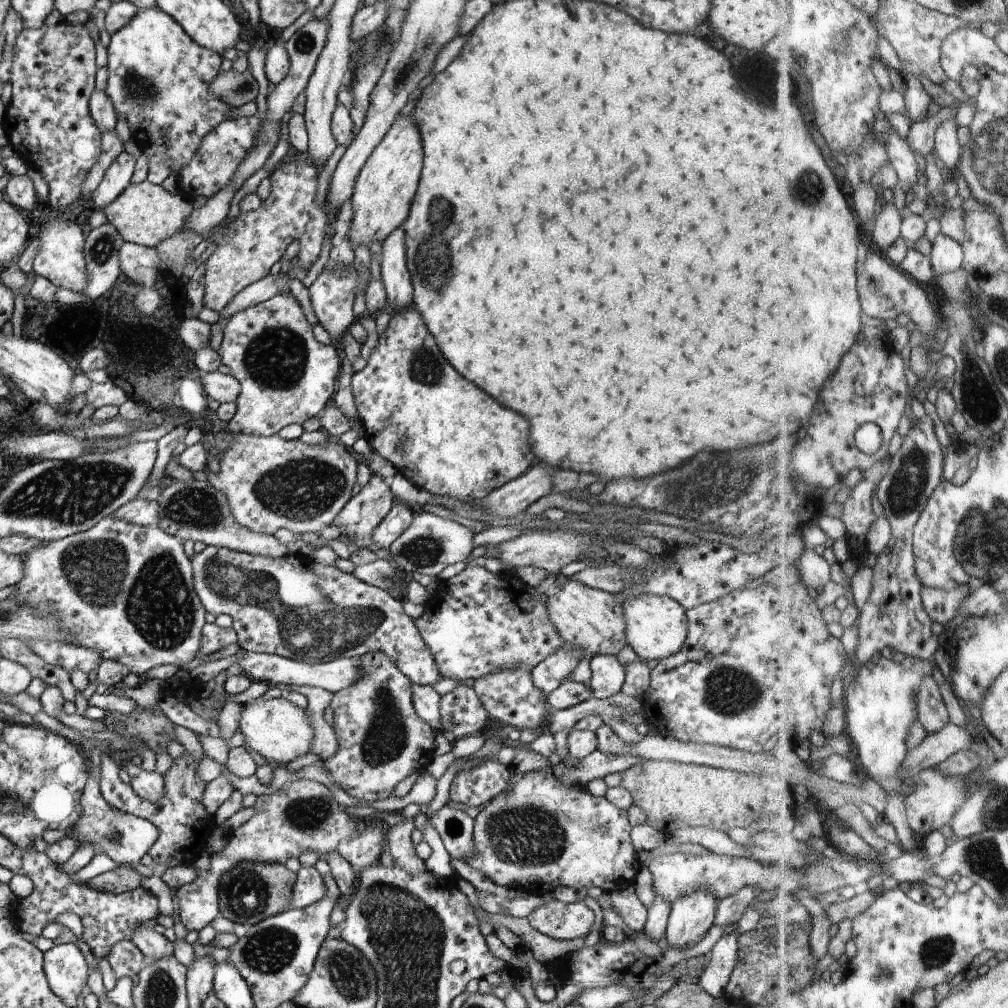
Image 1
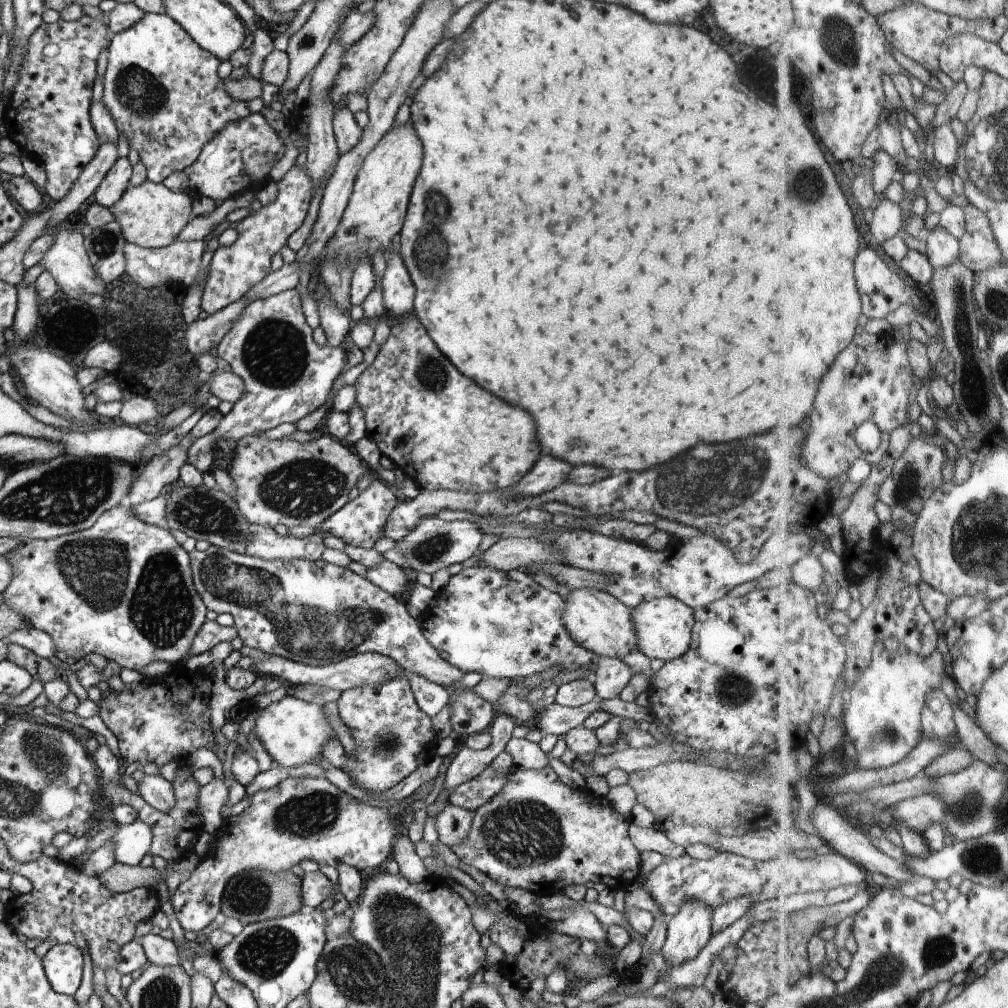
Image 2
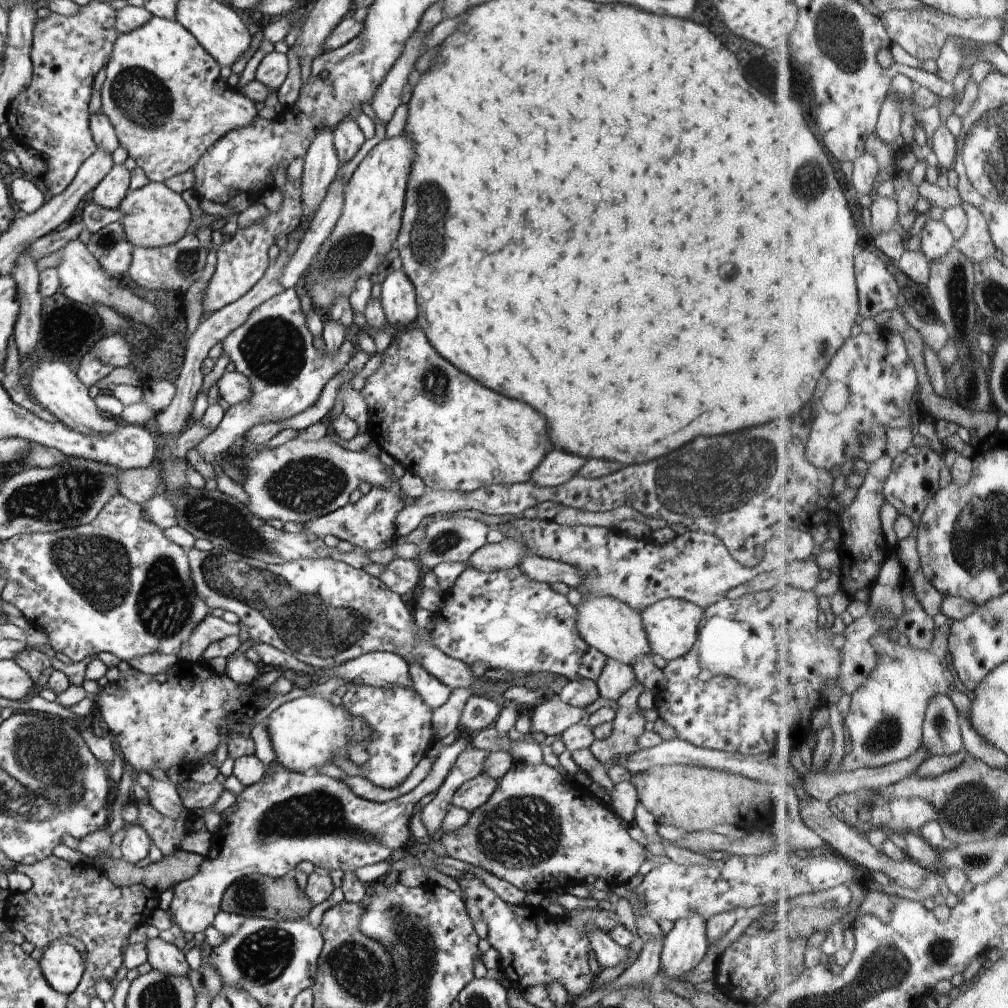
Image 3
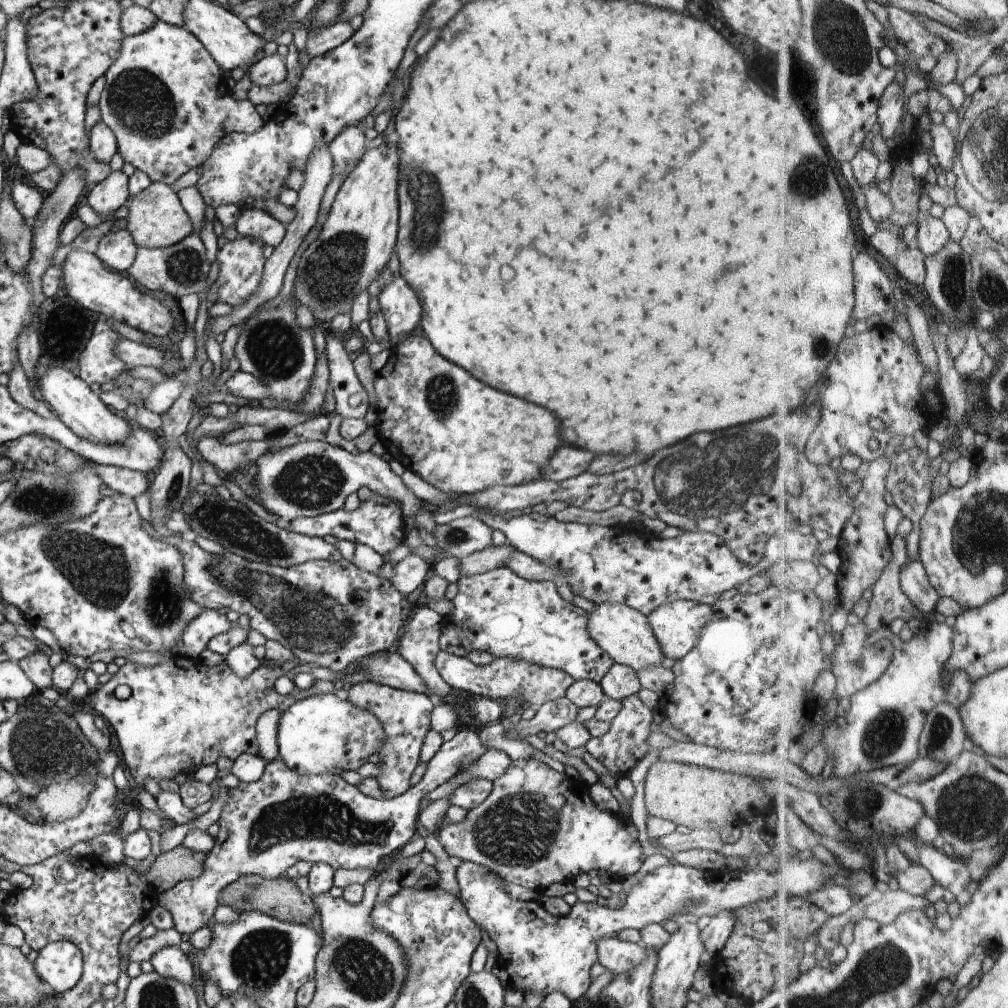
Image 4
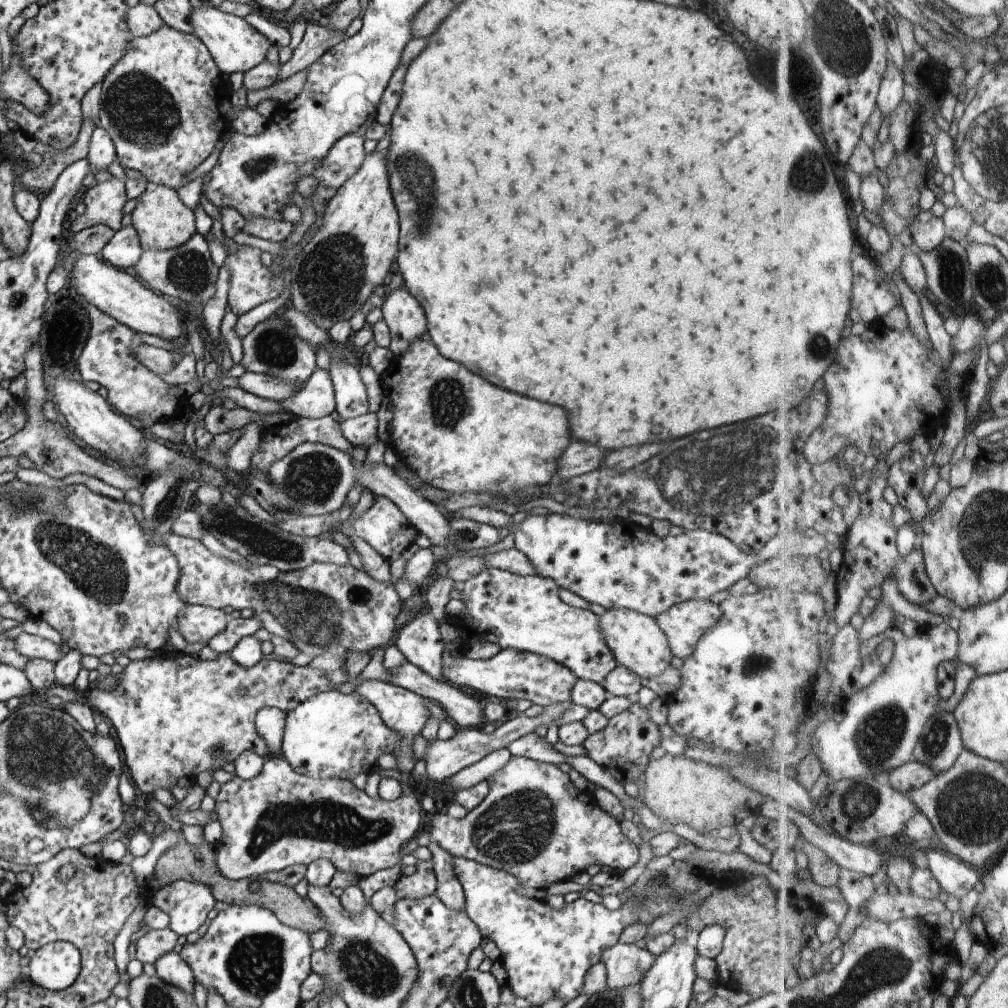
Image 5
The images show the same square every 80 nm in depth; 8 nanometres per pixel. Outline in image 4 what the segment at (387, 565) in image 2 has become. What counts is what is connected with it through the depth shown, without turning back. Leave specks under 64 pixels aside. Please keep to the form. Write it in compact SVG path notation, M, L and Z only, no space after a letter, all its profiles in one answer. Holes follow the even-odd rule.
M411 554L399 563L394 563L394 576L390 582L401 595L408 595L421 584L425 584L431 573L432 564L430 561Z

